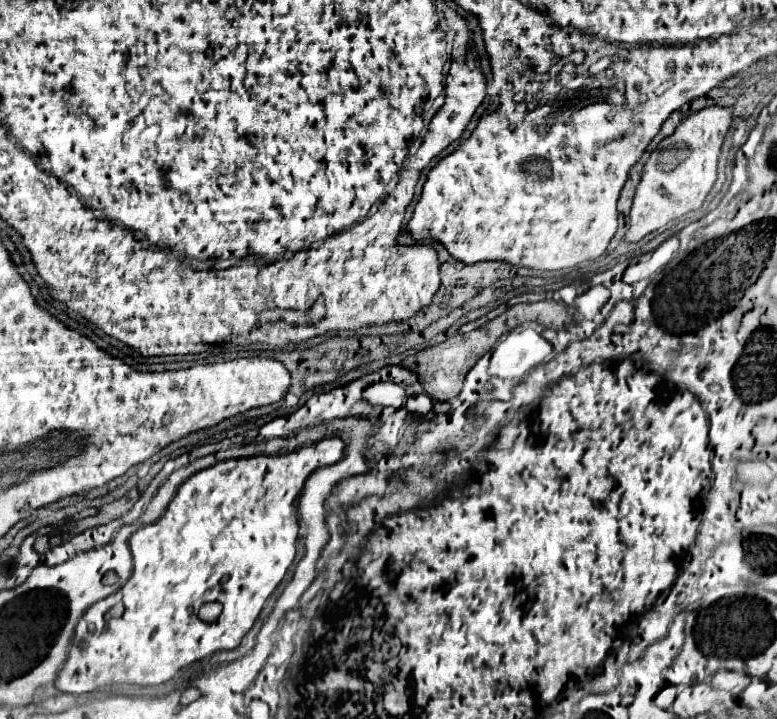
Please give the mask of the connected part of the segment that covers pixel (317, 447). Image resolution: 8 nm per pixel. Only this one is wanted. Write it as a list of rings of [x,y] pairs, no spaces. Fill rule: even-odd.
[[[327,436],[293,452],[217,462],[193,474],[179,488],[167,512],[129,538],[129,550],[133,554],[131,578],[119,592],[93,604],[79,620],[73,636],[75,642],[55,686],[71,694],[83,694],[119,682],[155,686],[167,682],[177,670],[199,658],[217,650],[237,648],[295,558],[299,518],[293,502],[297,494],[313,470],[339,462],[345,456],[345,448],[341,436]],[[205,602],[219,602],[223,606],[215,622],[203,622],[199,618],[199,608]]]

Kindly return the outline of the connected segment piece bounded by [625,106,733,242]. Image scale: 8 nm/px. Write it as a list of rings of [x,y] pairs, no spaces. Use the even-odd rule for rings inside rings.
[[[709,106],[685,118],[677,130],[663,138],[655,152],[643,166],[643,176],[637,186],[631,206],[631,228],[625,236],[627,242],[639,242],[643,236],[659,230],[667,222],[697,210],[717,178],[717,160],[721,156],[723,140],[733,122],[733,110],[727,106]]]

